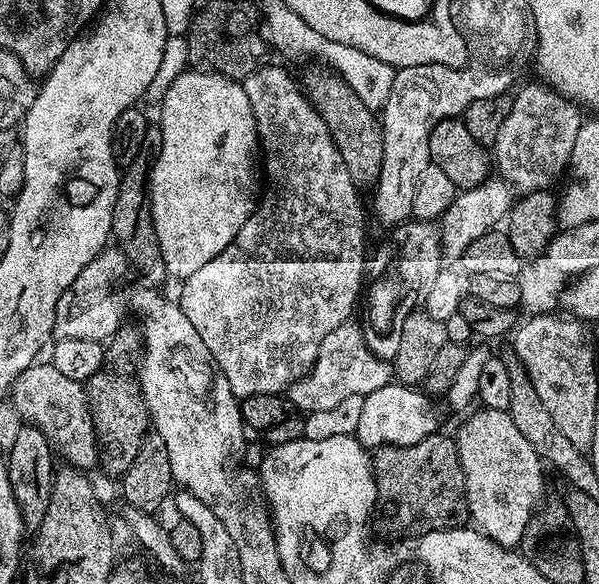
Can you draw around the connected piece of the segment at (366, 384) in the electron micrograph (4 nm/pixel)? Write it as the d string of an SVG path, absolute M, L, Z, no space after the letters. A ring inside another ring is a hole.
M348 322L325 334L325 342L321 342L315 363L311 365L307 375L287 389L285 395L298 411L300 408L300 413L306 414L330 410L332 406L338 406L344 398L368 396L373 394L373 390L381 390L381 386L392 383L392 380L392 365L373 354L358 323Z

